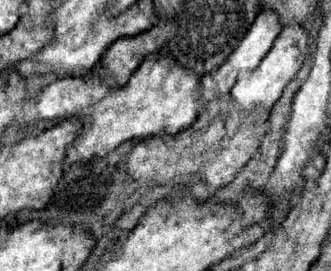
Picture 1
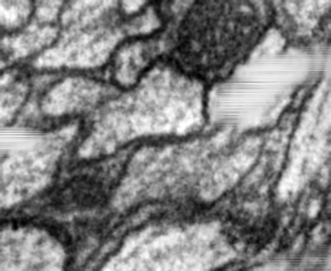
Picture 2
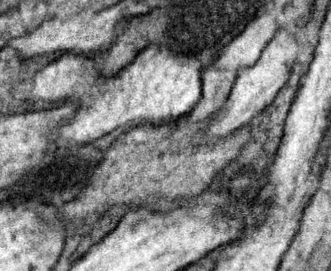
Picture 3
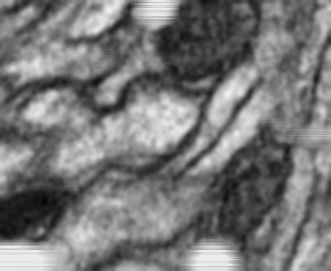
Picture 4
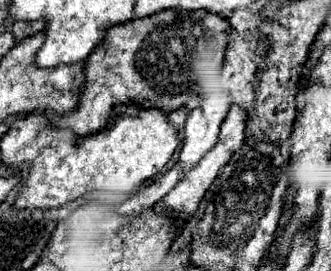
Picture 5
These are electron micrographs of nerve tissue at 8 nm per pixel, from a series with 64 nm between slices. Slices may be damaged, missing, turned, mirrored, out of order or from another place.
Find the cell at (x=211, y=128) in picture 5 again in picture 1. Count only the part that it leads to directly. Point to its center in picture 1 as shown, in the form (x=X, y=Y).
(x=260, y=38)

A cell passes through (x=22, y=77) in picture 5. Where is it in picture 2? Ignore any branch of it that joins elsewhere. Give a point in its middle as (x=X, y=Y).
(x=91, y=26)

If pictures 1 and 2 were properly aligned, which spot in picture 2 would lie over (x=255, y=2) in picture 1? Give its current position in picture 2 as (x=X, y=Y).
(x=269, y=7)

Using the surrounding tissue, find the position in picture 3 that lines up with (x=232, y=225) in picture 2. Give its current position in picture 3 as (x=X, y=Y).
(x=230, y=202)

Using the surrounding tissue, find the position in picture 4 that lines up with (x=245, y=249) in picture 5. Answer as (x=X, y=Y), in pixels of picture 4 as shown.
(x=253, y=237)

